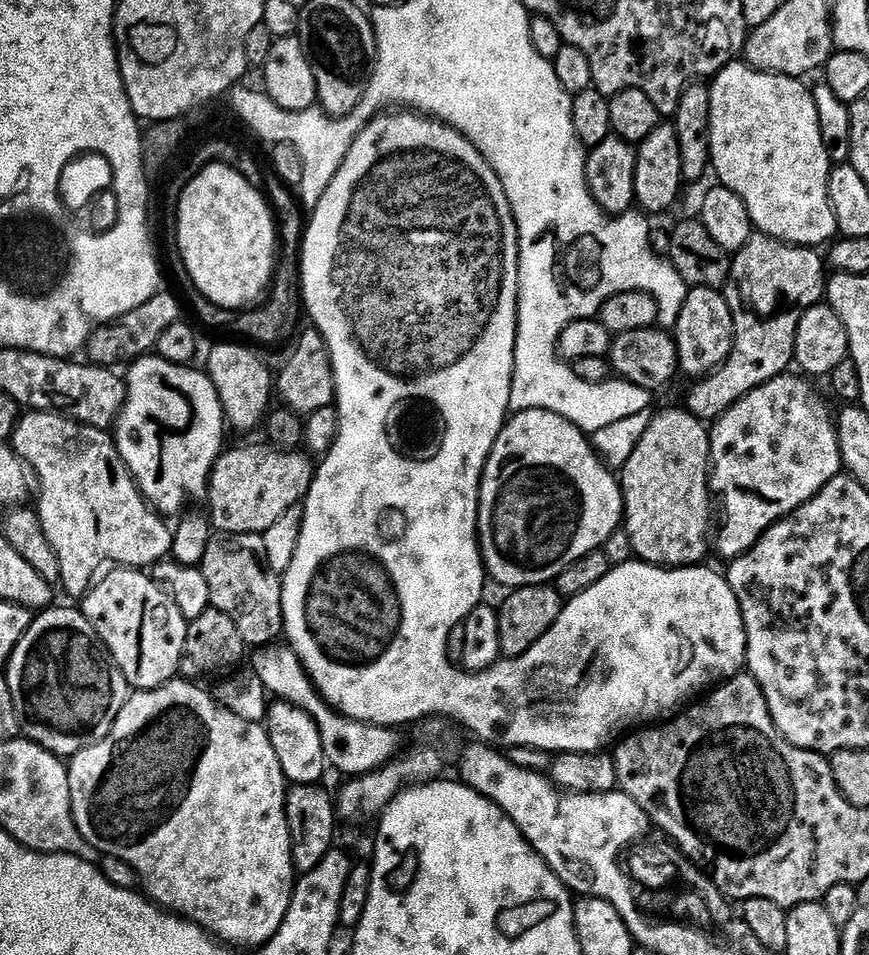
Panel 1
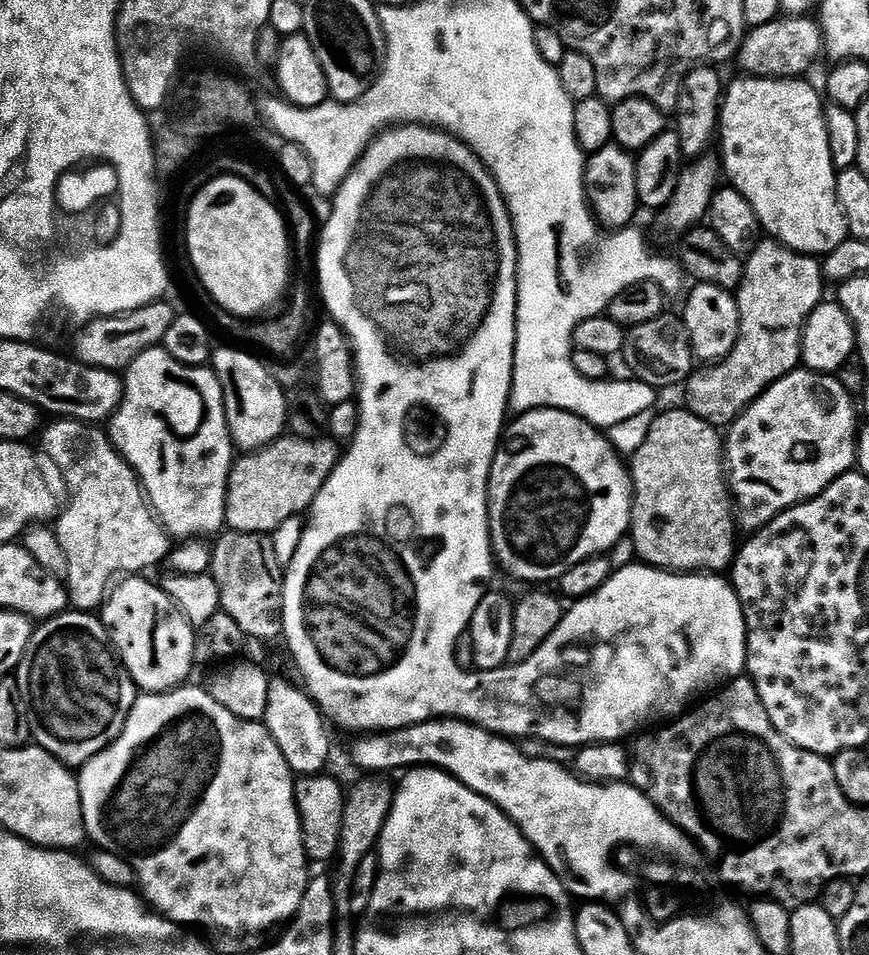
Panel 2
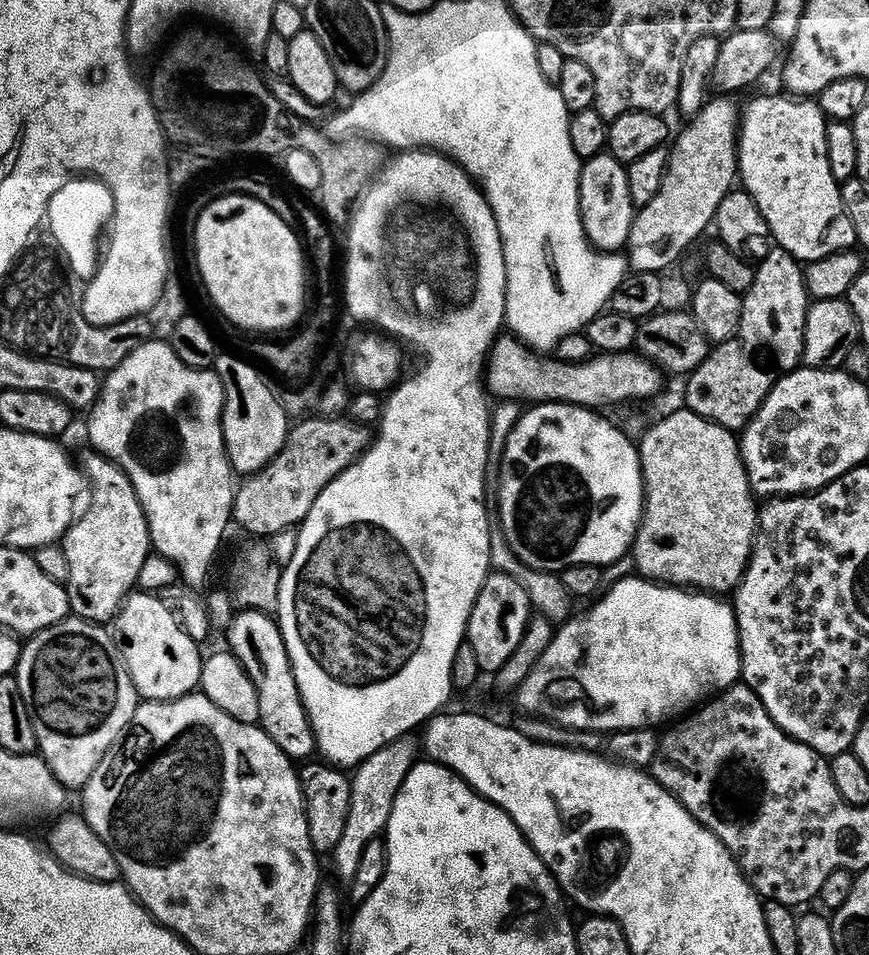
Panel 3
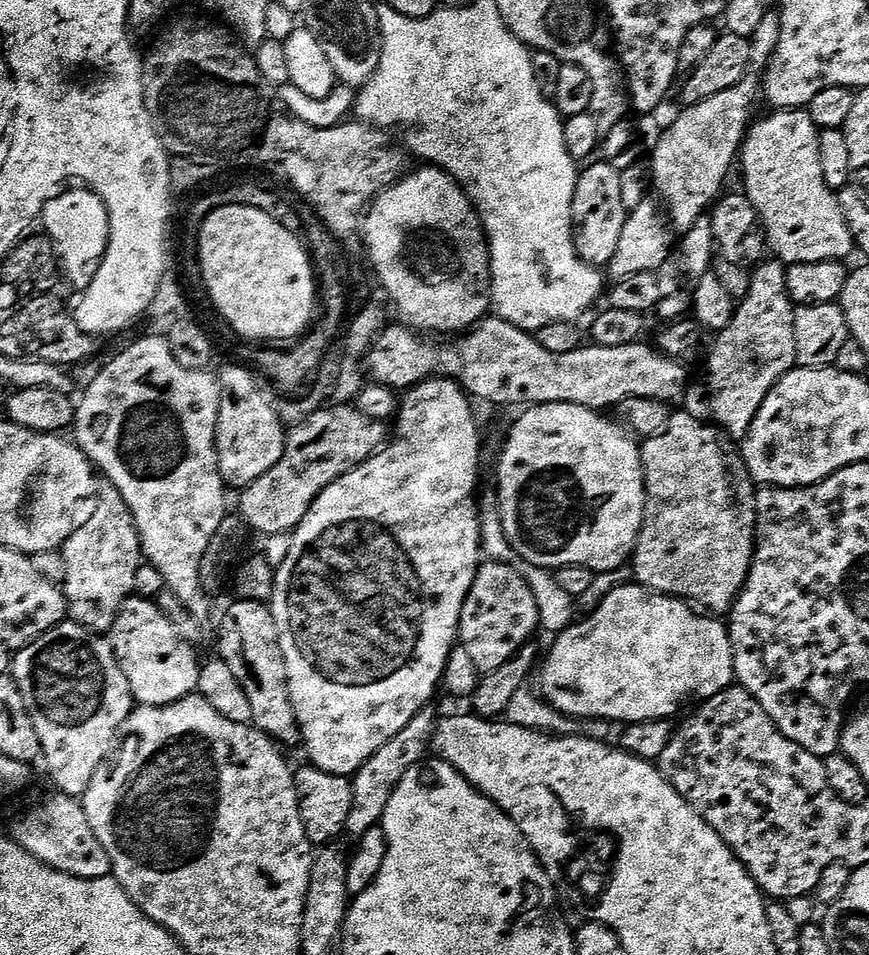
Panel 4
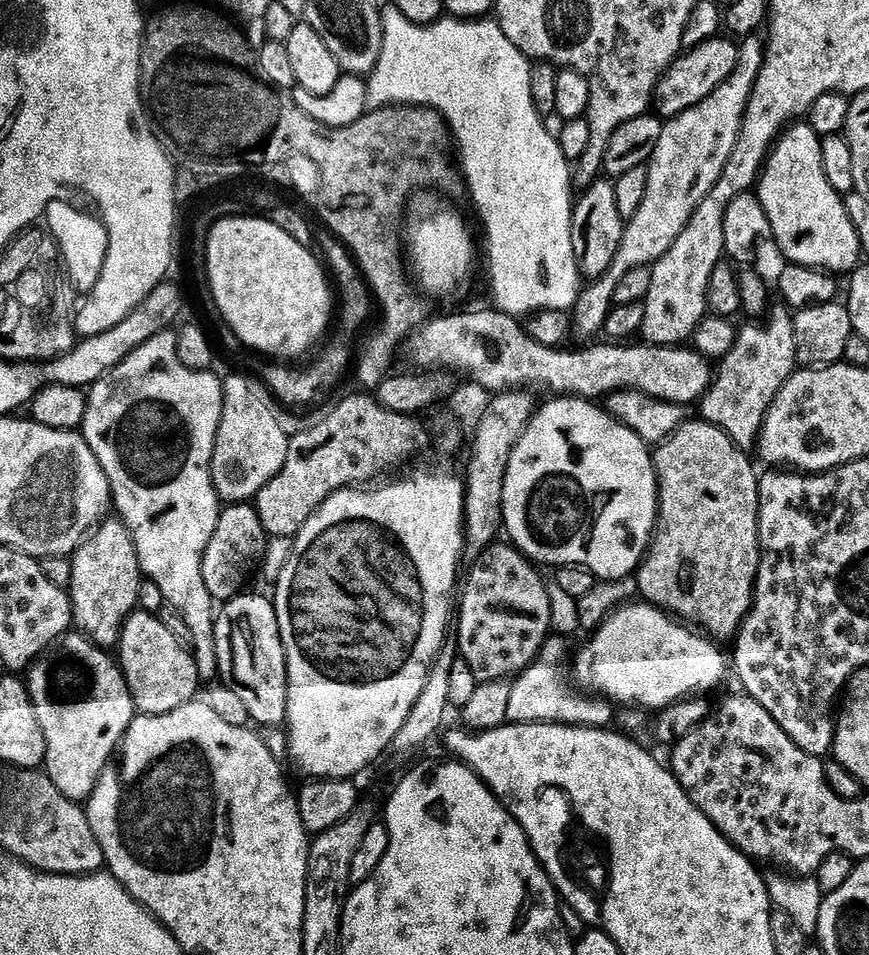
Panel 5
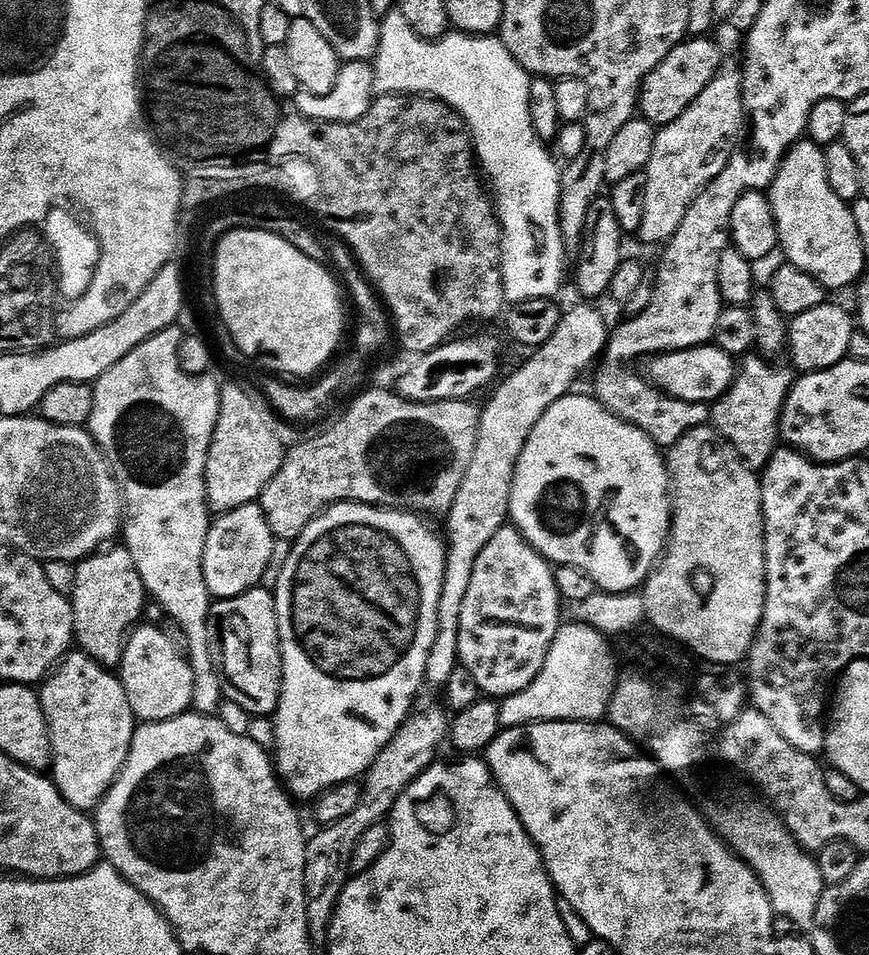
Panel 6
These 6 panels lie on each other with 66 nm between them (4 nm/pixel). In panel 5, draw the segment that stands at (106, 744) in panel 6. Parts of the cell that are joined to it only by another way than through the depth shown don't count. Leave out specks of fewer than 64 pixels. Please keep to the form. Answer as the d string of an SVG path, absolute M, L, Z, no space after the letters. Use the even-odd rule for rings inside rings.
M65 634L36 659L35 664L26 672L28 693L34 702L34 714L38 714L38 726L46 734L46 775L66 794L68 800L87 801L104 769L117 755L121 740L130 726L133 716L137 715L136 704L128 689L128 683L119 663L112 660L105 649L83 634Z

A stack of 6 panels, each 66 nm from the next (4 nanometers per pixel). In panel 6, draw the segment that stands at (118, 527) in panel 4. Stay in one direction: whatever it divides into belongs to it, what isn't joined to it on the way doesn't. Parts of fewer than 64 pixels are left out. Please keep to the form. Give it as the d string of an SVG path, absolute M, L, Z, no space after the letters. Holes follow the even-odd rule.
M116 546L93 552L76 564L74 590L70 599L74 614L72 631L79 651L94 658L94 662L103 668L116 670L124 657L124 646L128 643L130 633L141 623L146 593L138 566L134 566L134 558L128 553L127 547L112 547Z

